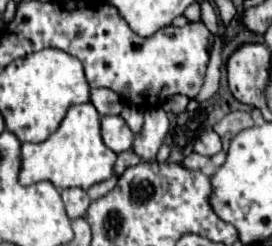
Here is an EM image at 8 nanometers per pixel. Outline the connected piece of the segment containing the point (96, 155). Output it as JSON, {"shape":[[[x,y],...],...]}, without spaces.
{"shape":[[[84,102],[68,110],[64,120],[60,122],[60,128],[50,138],[46,138],[40,144],[22,144],[20,182],[28,186],[34,182],[50,180],[62,198],[62,190],[66,188],[78,186],[88,190],[90,186],[108,180],[114,172],[114,162],[116,154],[102,142],[100,136],[100,114],[92,102]]]}

